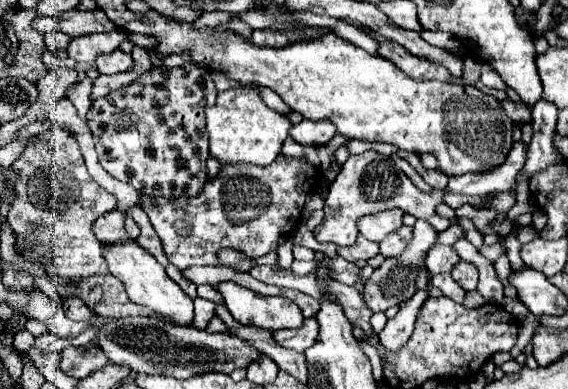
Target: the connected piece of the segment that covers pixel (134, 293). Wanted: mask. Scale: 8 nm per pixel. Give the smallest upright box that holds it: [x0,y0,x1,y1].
[103,240,193,326]

